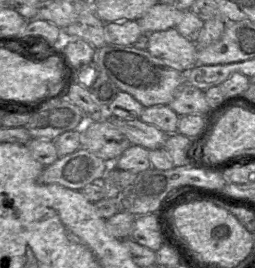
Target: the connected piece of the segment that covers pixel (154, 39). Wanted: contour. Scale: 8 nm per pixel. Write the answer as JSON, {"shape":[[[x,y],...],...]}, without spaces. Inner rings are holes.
{"shape":[[[175,28],[148,35],[146,50],[165,60],[181,73],[188,73],[196,66],[197,45],[183,37]]]}

